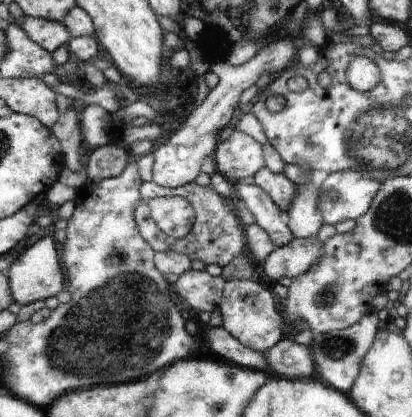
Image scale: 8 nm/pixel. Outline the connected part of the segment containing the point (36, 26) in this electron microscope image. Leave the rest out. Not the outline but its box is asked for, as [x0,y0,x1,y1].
[19,16,72,54]

